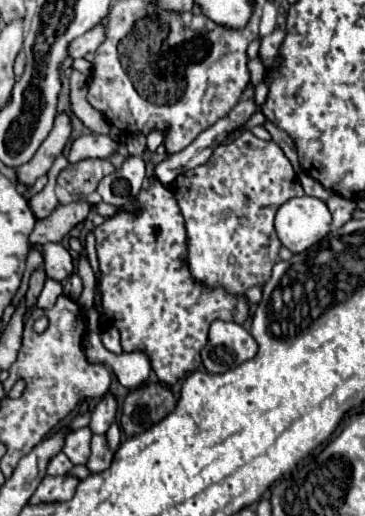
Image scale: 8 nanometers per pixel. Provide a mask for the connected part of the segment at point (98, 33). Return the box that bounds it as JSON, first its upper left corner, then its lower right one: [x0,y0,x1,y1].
[68,25,104,59]

